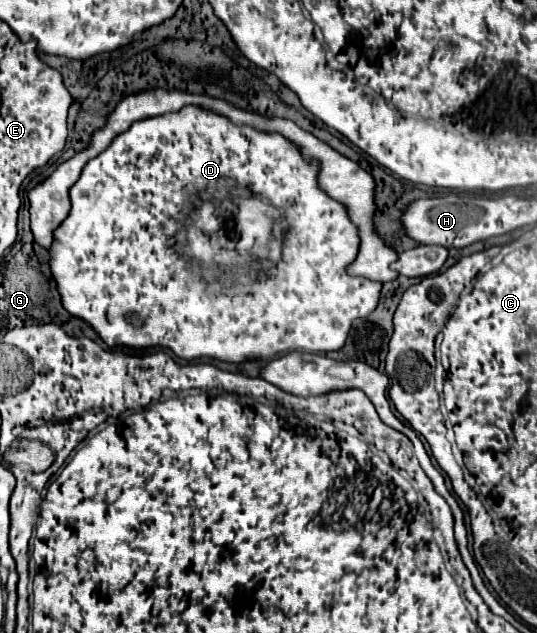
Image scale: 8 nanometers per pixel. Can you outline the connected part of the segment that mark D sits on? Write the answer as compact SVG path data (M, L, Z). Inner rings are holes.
M188 105L176 113L170 113L170 115L158 115L158 117L150 117L144 121L136 121L126 133L118 135L102 155L88 161L80 179L70 189L70 201L72 201L70 215L56 229L56 233L54 233L56 241L50 249L52 275L58 283L58 291L62 295L62 303L64 303L66 311L70 311L70 315L80 317L86 323L90 323L96 329L96 333L102 337L102 341L112 349L120 347L120 345L134 347L134 349L166 347L166 349L174 351L174 355L178 355L180 359L186 359L186 361L200 359L200 357L212 357L212 359L220 359L220 361L228 361L228 363L242 363L242 361L254 359L254 357L272 359L278 353L288 353L288 351L324 351L326 353L326 351L340 349L346 343L352 321L366 317L378 305L382 285L376 281L370 281L364 277L352 277L346 273L346 265L358 255L358 245L360 245L358 231L352 225L352 221L348 219L344 205L330 199L326 193L322 193L318 189L318 163L316 165L304 163L298 147L294 143L282 139L282 135L274 135L274 133L266 135L252 127L238 127L212 111L204 111L200 107ZM186 201L190 201L192 207L198 201L196 209L192 209L194 215L184 211ZM188 217L192 217L192 223L186 225L186 247L182 249L186 257L182 257L176 249L182 245L182 239L178 241L176 235L182 229L182 225L188 221ZM202 275L208 281L218 277L222 283L232 283L232 285L224 289L218 281L206 283L202 279Z

